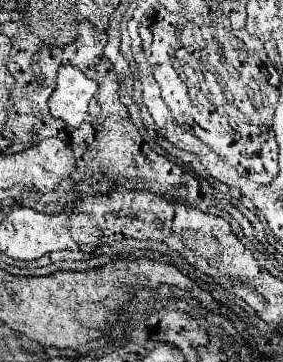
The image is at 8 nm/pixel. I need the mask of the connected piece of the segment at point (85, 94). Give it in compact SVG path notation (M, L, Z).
M61 66L57 86L49 98L53 118L67 122L67 106L87 106L97 90L97 82L87 78L77 66Z

